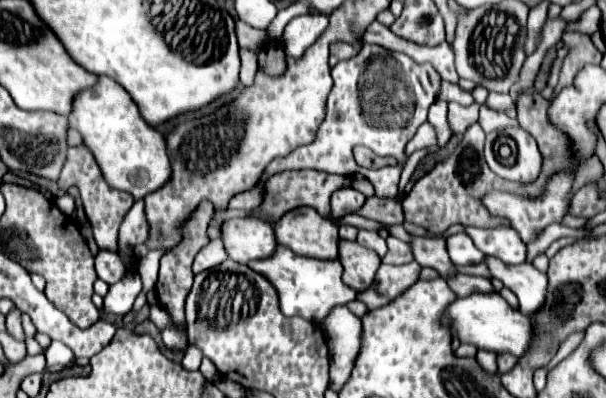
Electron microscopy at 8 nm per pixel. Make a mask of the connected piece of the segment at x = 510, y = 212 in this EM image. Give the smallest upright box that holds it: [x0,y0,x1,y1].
[484,172,572,242]

